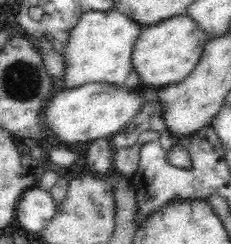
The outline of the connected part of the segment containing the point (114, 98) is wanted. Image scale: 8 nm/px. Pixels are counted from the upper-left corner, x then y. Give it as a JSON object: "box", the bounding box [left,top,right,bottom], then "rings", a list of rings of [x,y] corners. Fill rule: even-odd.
{"box":[42,84,145,144],"rings":[[[83,84],[79,88],[57,91],[50,96],[43,108],[42,116],[45,128],[51,130],[53,137],[57,137],[63,144],[77,144],[91,142],[99,138],[112,137],[121,132],[127,124],[143,108],[145,100],[138,89],[127,89],[113,84]]]}

